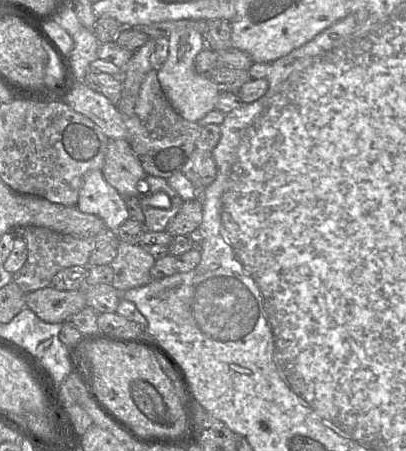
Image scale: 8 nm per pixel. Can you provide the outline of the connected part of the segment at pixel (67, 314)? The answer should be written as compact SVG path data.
M44 287L26 294L26 307L47 323L63 323L87 306L82 290L60 291L53 287Z

